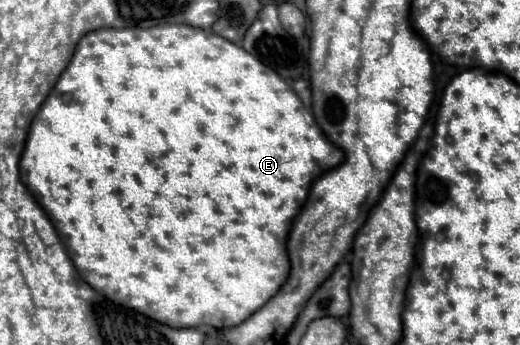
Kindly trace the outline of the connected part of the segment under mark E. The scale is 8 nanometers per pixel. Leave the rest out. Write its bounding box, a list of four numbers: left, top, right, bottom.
[20,24,344,328]

